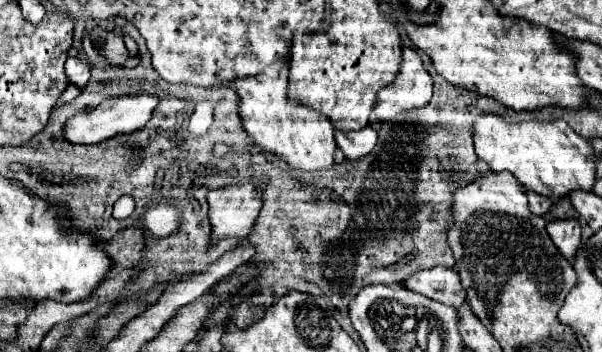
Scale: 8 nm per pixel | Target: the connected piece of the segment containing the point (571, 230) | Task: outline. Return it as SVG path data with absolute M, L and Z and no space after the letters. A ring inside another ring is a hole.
M563 219L553 221L547 225L547 231L557 245L557 249L563 253L565 259L573 259L579 245L581 245L581 225L577 219Z

